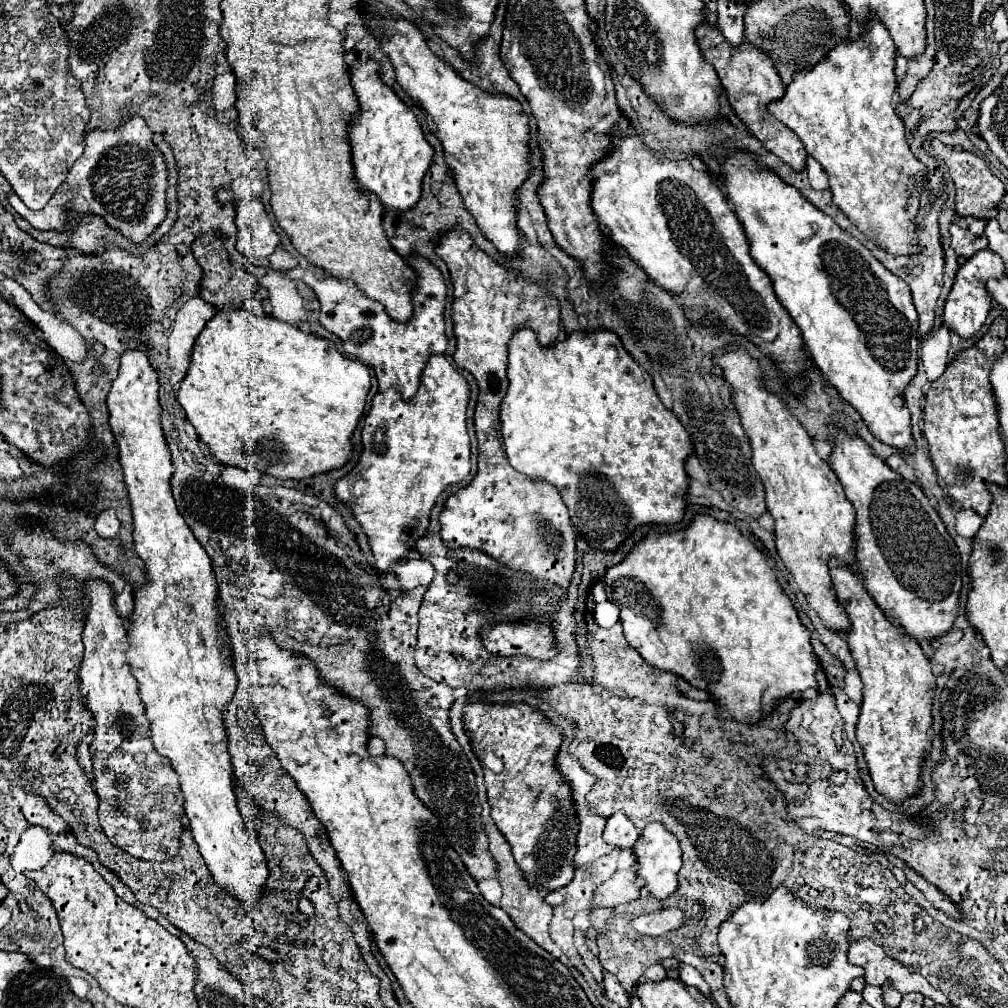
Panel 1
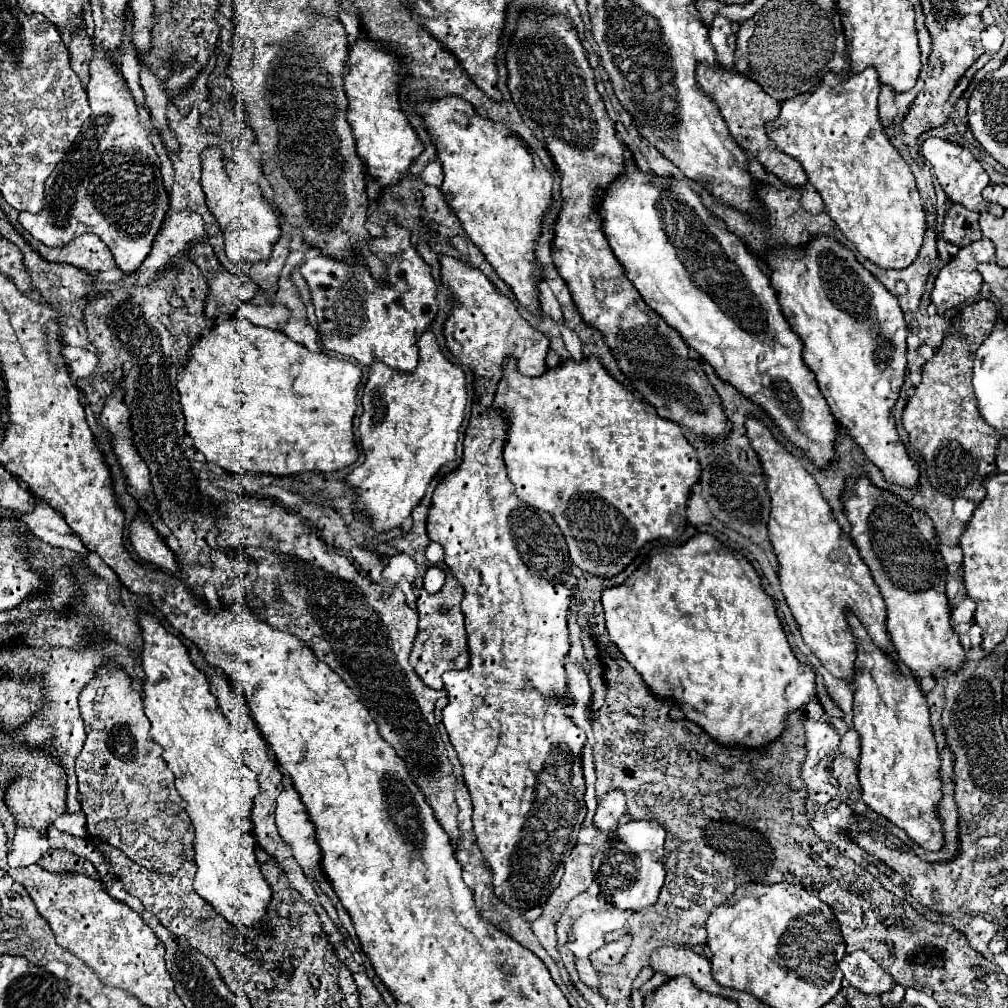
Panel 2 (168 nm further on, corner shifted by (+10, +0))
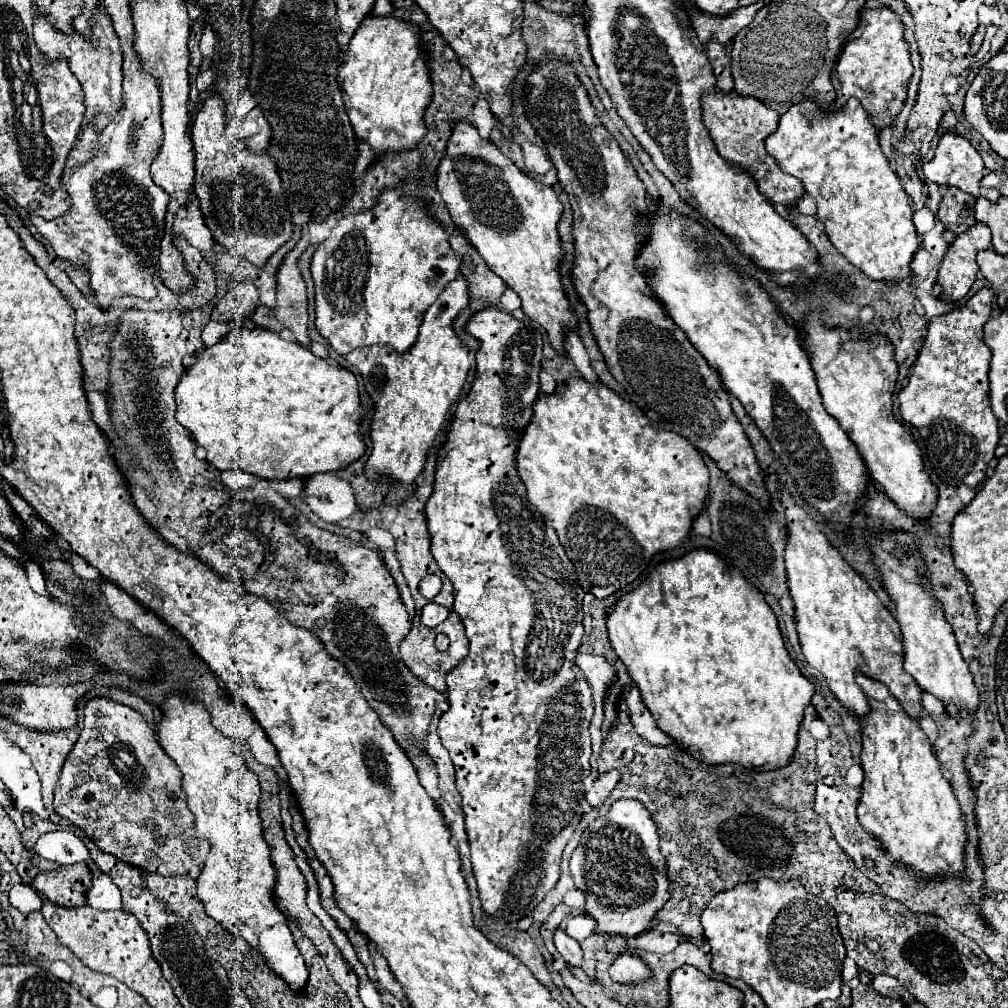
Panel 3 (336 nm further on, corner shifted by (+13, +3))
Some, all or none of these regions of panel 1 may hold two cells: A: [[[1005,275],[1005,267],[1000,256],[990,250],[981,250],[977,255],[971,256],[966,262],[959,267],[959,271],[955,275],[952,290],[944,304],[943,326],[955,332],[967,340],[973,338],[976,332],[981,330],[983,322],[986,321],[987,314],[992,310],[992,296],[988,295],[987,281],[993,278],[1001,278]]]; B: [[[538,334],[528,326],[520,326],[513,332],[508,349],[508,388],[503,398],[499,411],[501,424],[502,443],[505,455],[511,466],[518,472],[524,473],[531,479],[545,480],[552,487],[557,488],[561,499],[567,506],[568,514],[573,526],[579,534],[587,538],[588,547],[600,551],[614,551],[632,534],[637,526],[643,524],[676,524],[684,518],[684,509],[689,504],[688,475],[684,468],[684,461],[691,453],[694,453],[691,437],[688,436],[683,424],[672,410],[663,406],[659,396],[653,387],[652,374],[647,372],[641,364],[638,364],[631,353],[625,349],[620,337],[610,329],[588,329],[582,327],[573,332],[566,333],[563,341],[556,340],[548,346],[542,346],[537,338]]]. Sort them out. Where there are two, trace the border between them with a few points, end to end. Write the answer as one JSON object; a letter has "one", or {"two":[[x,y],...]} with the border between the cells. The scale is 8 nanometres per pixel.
{"A":"one","B":"one"}

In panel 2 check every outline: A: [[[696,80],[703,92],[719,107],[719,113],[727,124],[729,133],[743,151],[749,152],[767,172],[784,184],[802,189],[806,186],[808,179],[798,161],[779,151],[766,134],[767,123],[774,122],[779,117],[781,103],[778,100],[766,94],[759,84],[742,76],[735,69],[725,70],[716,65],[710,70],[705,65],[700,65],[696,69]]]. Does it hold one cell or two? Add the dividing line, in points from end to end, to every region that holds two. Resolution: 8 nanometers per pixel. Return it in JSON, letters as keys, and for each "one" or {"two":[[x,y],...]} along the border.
{"A":"one"}

